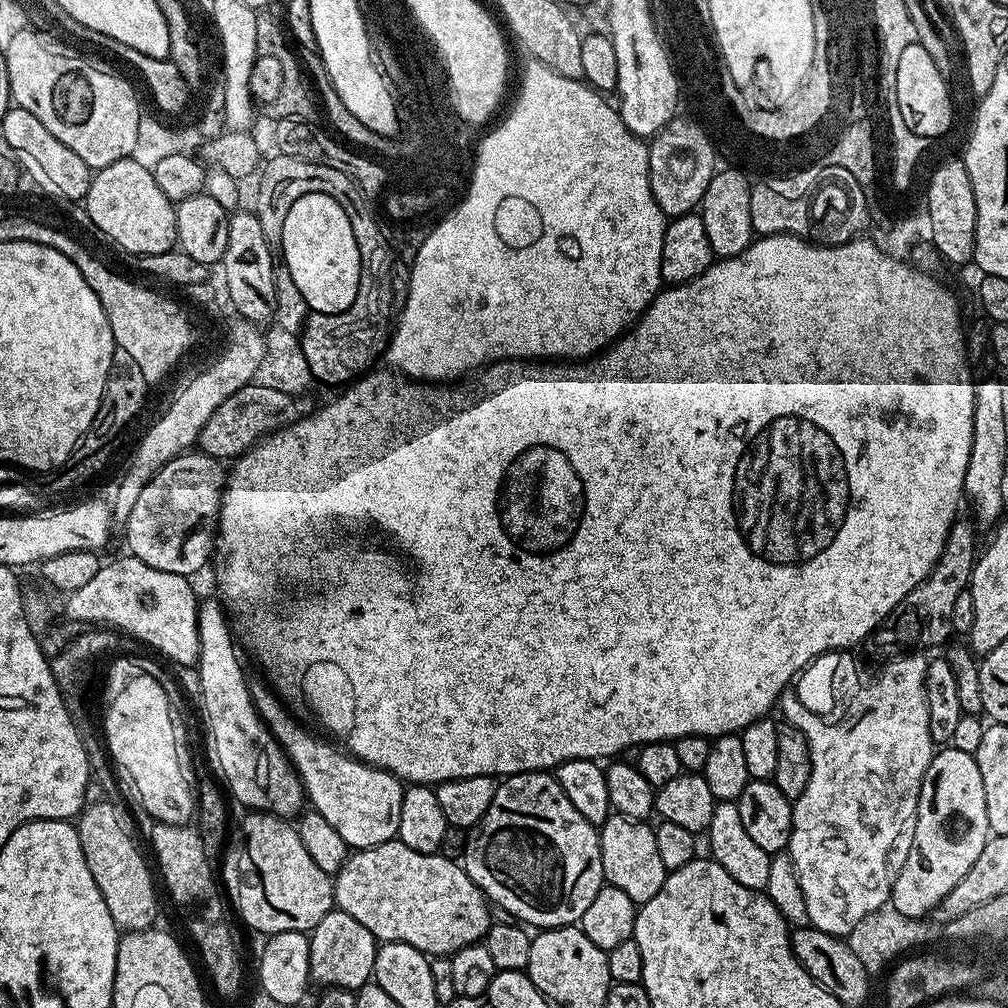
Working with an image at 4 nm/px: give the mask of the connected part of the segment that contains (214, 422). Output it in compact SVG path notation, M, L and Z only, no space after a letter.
M253 382L248 383L228 396L201 428L197 438L199 451L219 460L238 458L268 433L290 426L305 416L311 416L315 408L316 402L309 393L294 395Z

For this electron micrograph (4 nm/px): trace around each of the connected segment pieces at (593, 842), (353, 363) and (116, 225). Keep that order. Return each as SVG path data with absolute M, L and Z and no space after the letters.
M548 770L519 772L513 776L501 779L499 783L497 783L494 802L490 802L490 810L467 833L462 857L462 867L493 905L496 904L505 907L510 914L516 916L517 921L523 922L525 925L531 926L536 930L543 930L545 928L566 928L575 925L582 918L582 914L586 914L590 902L594 902L594 894L598 894L598 890L603 888L606 883L604 871L602 870L600 834L597 825L586 822L586 818L582 818L582 814L578 814L578 810L574 810L570 798L566 798L562 786L558 786L555 775Z
M368 279L361 283L359 296L345 312L333 316L321 312L309 314L298 335L311 379L316 382L321 380L324 384L344 386L365 375L375 365L372 363L379 356L381 359L385 355L393 316L394 305L389 296L389 285L384 282L375 284Z
M129 158L99 169L93 175L82 206L89 214L91 227L105 232L118 247L132 252L133 257L173 251L176 210L173 201L158 190L158 182L154 182L154 174L147 163L139 164L136 158Z

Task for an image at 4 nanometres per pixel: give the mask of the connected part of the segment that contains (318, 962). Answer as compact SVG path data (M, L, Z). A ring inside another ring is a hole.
M333 910L318 922L318 926L312 929L308 936L310 946L310 977L316 980L320 986L345 988L348 991L357 991L363 984L372 980L374 970L374 958L378 941L358 918L350 918L350 914L339 910Z

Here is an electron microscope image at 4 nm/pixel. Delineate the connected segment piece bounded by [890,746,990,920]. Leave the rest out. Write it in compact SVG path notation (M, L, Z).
M948 746L933 755L920 787L916 815L910 824L911 832L912 849L900 873L895 873L890 904L903 916L918 920L932 913L942 898L962 882L966 870L974 866L974 858L982 854L990 835L982 770L978 770L973 753Z

